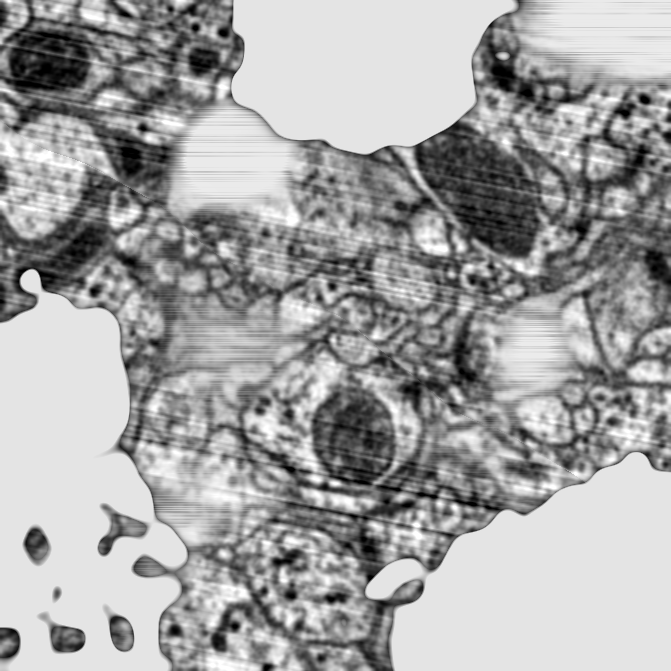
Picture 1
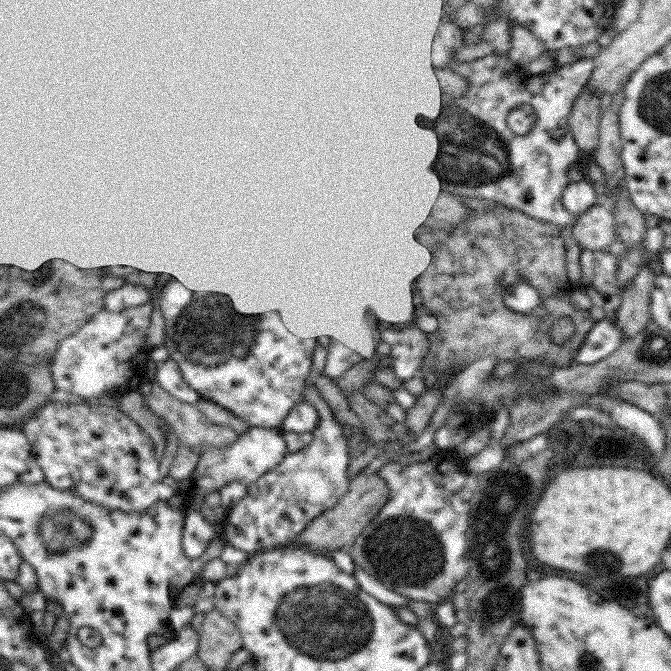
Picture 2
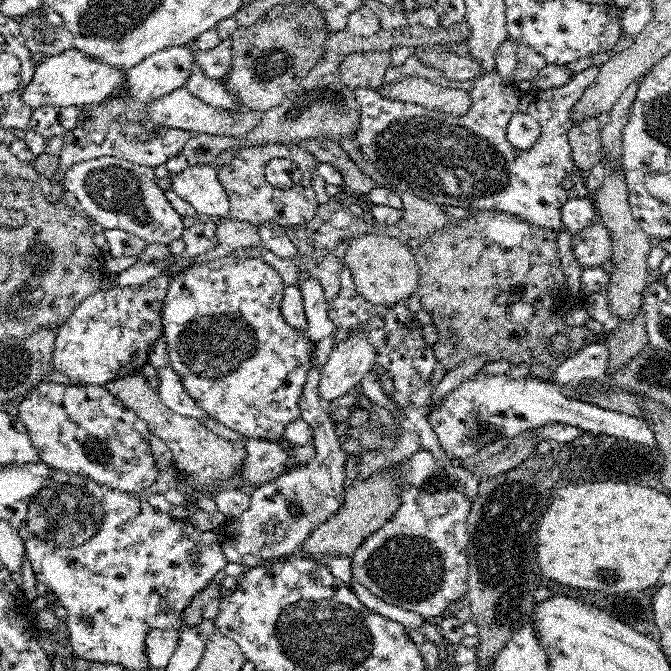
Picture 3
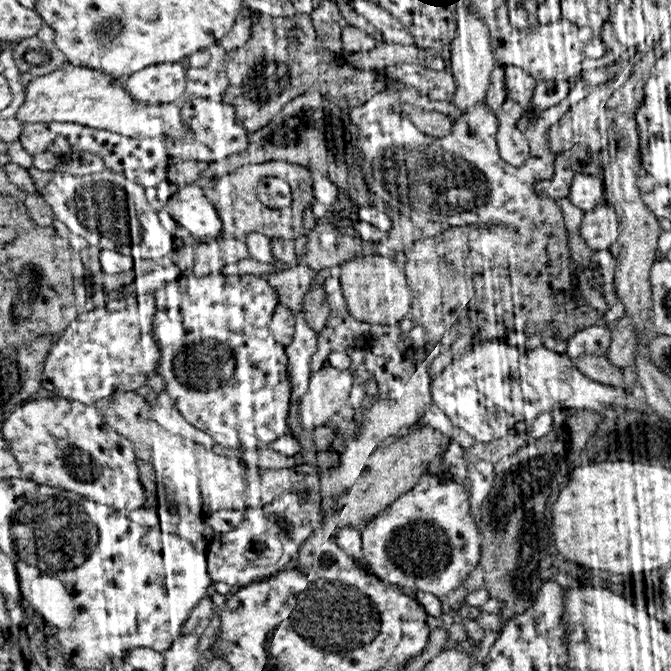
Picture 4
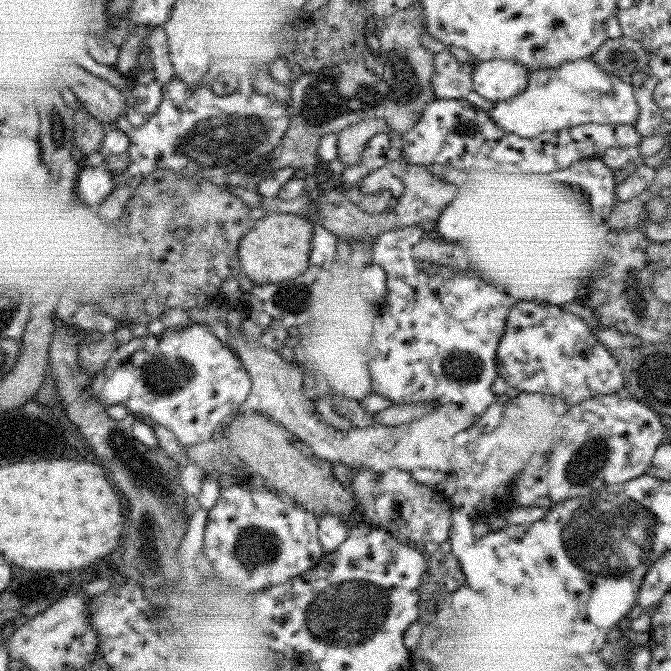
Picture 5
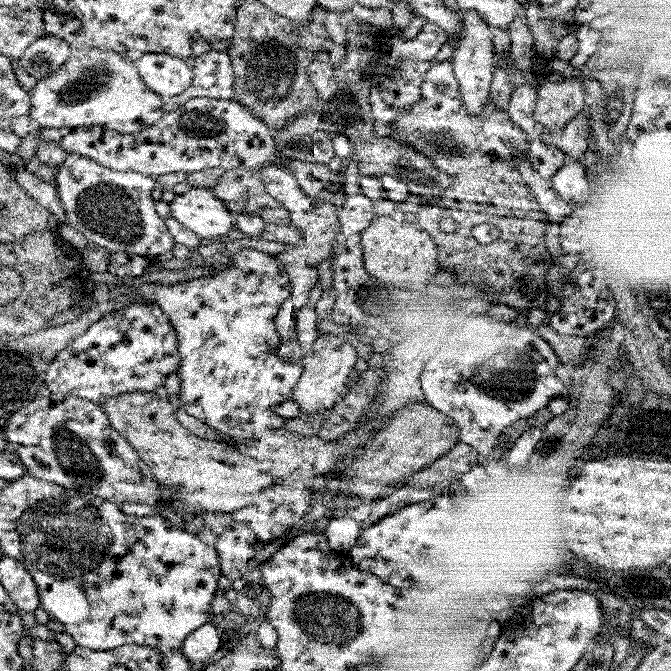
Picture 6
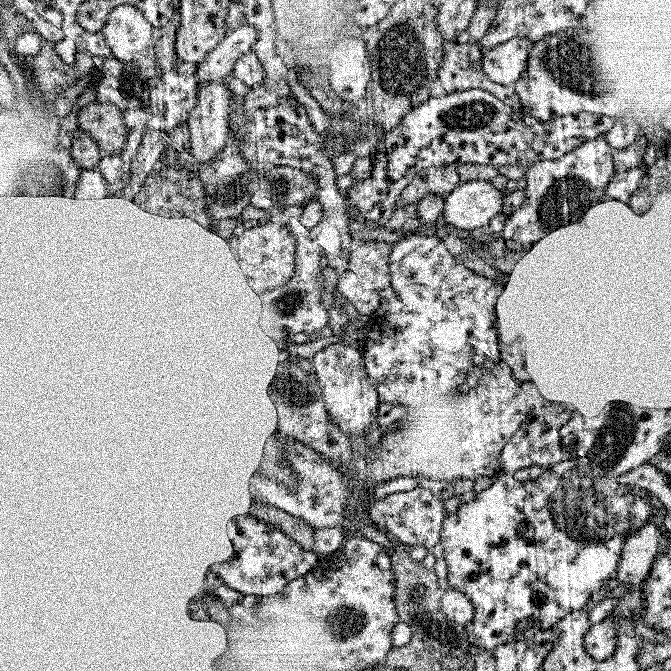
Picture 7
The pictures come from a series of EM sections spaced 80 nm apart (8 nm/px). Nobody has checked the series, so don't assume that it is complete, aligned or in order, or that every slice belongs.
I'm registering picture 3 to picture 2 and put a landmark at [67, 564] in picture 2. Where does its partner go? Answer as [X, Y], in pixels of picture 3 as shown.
[66, 548]

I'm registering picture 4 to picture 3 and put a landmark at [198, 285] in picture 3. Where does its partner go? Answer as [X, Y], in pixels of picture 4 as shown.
[187, 305]

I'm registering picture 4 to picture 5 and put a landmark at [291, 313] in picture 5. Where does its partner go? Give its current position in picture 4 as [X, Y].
[365, 354]

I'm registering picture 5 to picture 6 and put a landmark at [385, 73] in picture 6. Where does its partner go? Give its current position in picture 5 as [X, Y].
[280, 70]

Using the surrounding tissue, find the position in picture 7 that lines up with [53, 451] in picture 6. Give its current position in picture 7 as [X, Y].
[628, 439]

